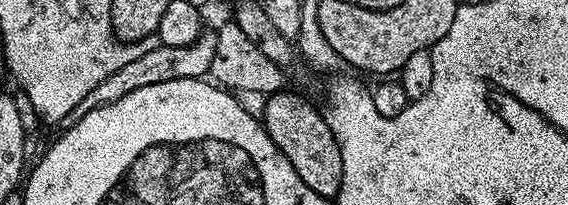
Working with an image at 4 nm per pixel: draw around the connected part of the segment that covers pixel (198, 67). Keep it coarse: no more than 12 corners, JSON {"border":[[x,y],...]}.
{"border":[[215,32],[189,46],[160,45],[121,66],[68,114],[75,123],[102,105],[160,82],[210,73]]}

